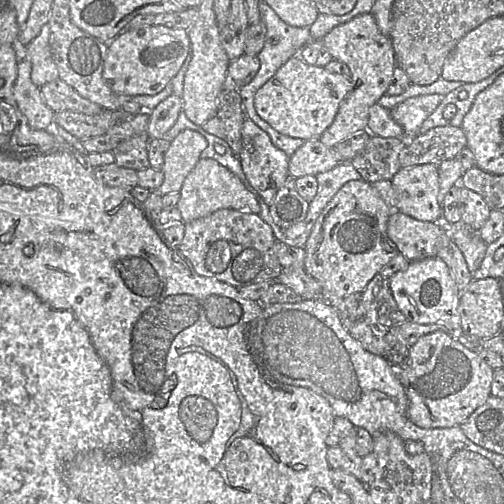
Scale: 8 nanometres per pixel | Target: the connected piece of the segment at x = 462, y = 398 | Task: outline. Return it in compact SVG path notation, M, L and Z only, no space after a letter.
M448 332L420 337L402 365L393 365L407 397L407 417L418 427L459 426L491 395L494 370Z

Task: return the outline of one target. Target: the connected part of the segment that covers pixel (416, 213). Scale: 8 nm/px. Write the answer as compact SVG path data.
M422 164L410 168L401 168L391 179L397 195L397 210L416 220L437 223L441 217L441 207L437 196L439 193L438 165Z

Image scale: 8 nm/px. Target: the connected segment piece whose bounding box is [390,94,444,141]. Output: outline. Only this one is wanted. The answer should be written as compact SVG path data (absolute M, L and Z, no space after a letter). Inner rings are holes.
M440 94L415 96L390 110L391 117L403 128L402 141L410 140L419 134L423 121L437 108L443 98Z

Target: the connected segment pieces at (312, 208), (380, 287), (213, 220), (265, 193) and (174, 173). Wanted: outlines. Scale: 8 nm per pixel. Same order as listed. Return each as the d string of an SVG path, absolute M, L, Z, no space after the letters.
M341 162L330 171L316 175L318 189L315 197L309 202L309 209L305 219L306 232L311 232L323 209L348 181L362 180L350 162Z
M397 253L384 268L377 273L361 292L365 308L365 318L370 325L381 325L388 328L406 322L390 290L391 277L405 270L410 262Z
M221 209L185 223L184 237L178 250L199 275L241 288L277 281L283 268L276 256L275 241L272 227L259 214Z
M249 118L245 119L241 134L243 147L238 158L241 162L242 170L256 193L267 205L270 205L278 190L284 185L287 179L291 177L289 174L290 157L275 147L269 135Z
M183 130L170 143L164 156L161 171L163 183L156 188L159 196L179 192L183 182L200 160L201 152L208 146L205 136L197 131Z

